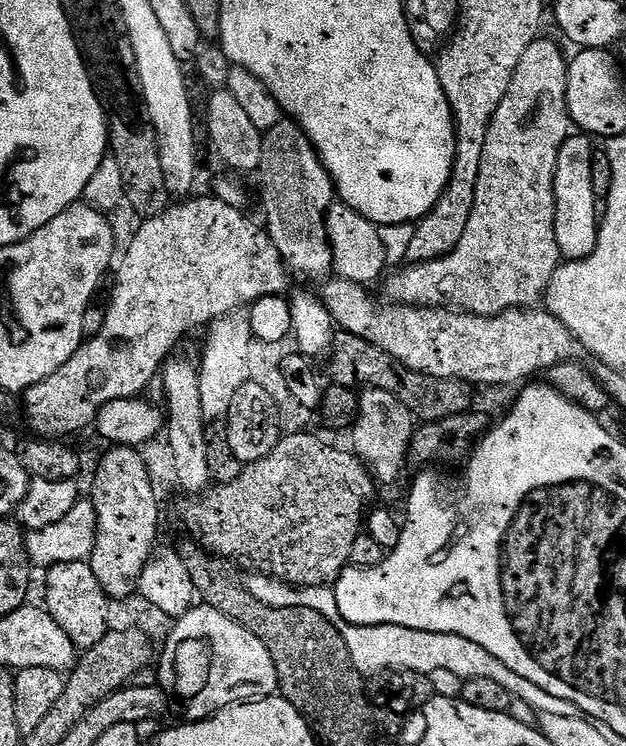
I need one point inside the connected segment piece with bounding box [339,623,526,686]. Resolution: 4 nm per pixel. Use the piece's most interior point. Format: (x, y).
(393, 649)

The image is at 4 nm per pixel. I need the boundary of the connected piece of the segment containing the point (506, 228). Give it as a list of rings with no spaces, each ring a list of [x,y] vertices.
[[[541,38],[528,47],[526,50],[526,54],[522,58],[522,62],[518,66],[518,70],[514,74],[514,78],[512,79],[512,85],[510,86],[510,90],[506,94],[506,98],[502,102],[502,106],[498,106],[498,110],[494,118],[492,119],[492,125],[490,126],[490,130],[486,134],[486,146],[484,147],[484,153],[482,154],[482,158],[480,159],[480,177],[478,178],[478,182],[476,183],[476,197],[474,198],[474,202],[472,203],[472,213],[470,214],[470,222],[466,226],[466,234],[462,234],[462,242],[458,242],[458,246],[455,250],[449,254],[448,256],[441,256],[438,260],[429,260],[423,264],[415,264],[413,266],[405,267],[403,270],[405,272],[400,272],[397,276],[389,275],[387,277],[388,285],[385,286],[384,292],[389,301],[393,304],[403,304],[403,305],[411,305],[417,308],[443,308],[447,310],[451,310],[454,312],[469,312],[470,314],[474,314],[475,316],[500,316],[504,312],[514,312],[517,310],[532,310],[537,307],[536,304],[545,299],[546,293],[548,291],[548,284],[554,278],[554,274],[556,273],[556,269],[560,267],[562,263],[562,257],[560,254],[560,247],[558,246],[558,242],[556,241],[556,167],[559,164],[560,158],[560,151],[562,150],[565,142],[568,140],[570,133],[573,131],[574,125],[572,122],[572,117],[568,114],[568,65],[569,61],[566,59],[564,60],[564,52],[562,49],[559,48],[558,45],[555,44],[552,40],[547,40],[547,38]]]

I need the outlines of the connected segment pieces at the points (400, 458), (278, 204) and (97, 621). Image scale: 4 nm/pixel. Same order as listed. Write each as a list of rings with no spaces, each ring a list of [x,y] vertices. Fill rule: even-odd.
[[[370,388],[359,393],[360,413],[351,429],[351,447],[355,455],[368,465],[377,485],[396,484],[404,472],[404,463],[410,460],[412,438],[416,434],[418,421],[410,409],[392,392],[381,388]]]
[[[284,118],[278,126],[274,126],[274,130],[266,133],[264,158],[260,163],[258,179],[260,179],[260,192],[264,195],[263,223],[266,225],[269,238],[278,246],[278,254],[295,275],[297,272],[308,280],[323,281],[333,271],[332,247],[328,241],[328,212],[333,204],[337,203],[338,193],[332,175],[328,173],[324,161],[320,159],[315,146],[300,129],[299,124]]]
[[[79,560],[56,564],[47,569],[46,576],[48,576],[48,589],[44,592],[43,603],[47,612],[54,618],[54,622],[58,622],[62,630],[66,630],[77,650],[98,646],[98,642],[102,642],[102,638],[106,638],[110,631],[108,625],[110,601],[102,590],[102,582],[98,582],[91,563],[88,560]]]

